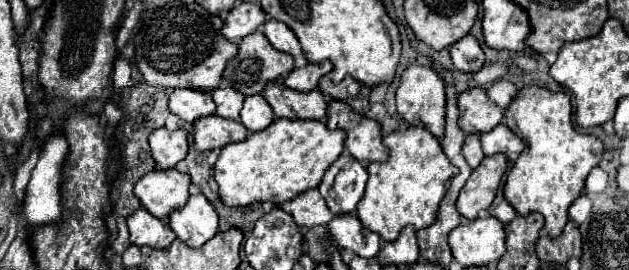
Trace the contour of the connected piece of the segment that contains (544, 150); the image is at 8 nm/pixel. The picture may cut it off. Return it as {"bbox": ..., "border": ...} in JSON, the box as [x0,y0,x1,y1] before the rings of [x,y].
{"bbox":[505,86,603,238],"border":[[[527,86],[523,88],[511,102],[505,114],[507,126],[525,142],[525,150],[521,152],[519,160],[513,164],[513,168],[507,174],[505,182],[505,198],[507,202],[517,210],[517,214],[531,214],[539,212],[545,218],[545,230],[551,238],[559,236],[569,220],[569,206],[583,194],[585,180],[589,172],[599,164],[603,156],[603,142],[595,136],[581,134],[571,124],[571,100],[565,92],[549,92],[545,88]]]}

